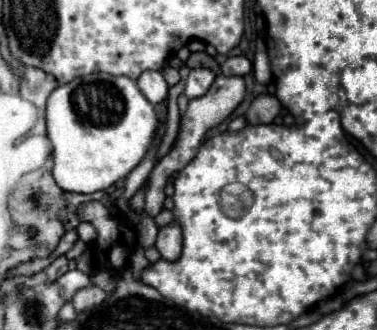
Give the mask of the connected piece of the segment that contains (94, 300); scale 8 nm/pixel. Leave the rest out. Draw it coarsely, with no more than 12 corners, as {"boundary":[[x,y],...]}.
{"boundary":[[87,286],[75,292],[77,312],[95,308],[105,300],[99,286]]}

